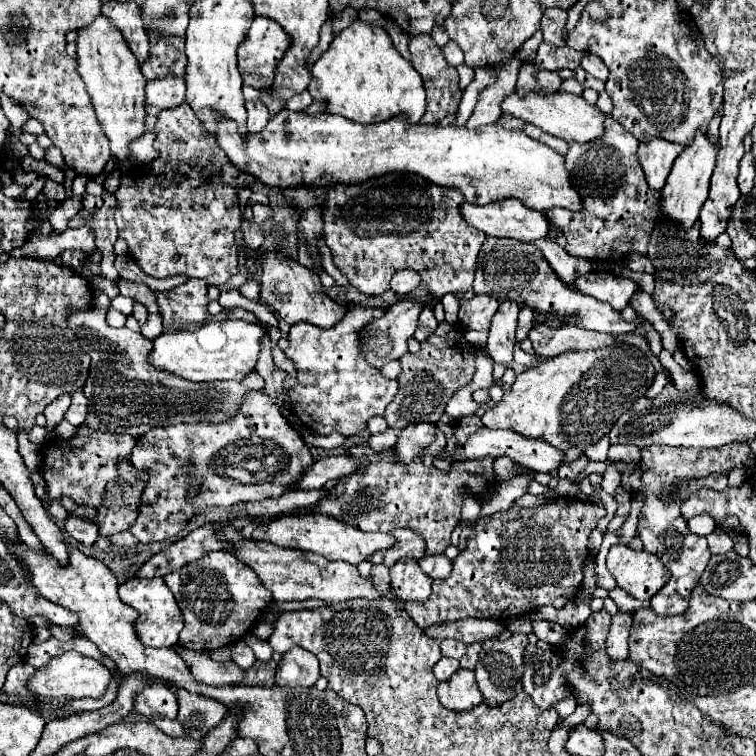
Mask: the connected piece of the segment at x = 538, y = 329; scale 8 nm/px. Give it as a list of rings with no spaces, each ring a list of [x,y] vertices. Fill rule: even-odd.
[[[534,325],[528,333],[528,339],[532,341],[536,355],[542,357],[554,357],[568,349],[598,349],[602,345],[616,343],[612,335],[588,331],[576,325],[562,325],[562,327]]]

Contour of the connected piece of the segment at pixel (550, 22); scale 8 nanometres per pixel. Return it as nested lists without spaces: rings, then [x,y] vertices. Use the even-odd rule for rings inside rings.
[[[550,7],[550,9],[544,9],[544,17],[542,17],[542,33],[544,33],[544,41],[546,43],[552,43],[556,47],[564,45],[564,39],[562,39],[562,29],[564,29],[564,23],[566,23],[566,9],[556,9],[556,7]]]

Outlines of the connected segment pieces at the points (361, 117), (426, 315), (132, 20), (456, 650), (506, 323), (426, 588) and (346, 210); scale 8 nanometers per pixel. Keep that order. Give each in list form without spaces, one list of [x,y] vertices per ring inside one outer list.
[[[362,19],[340,31],[328,51],[314,63],[308,91],[316,101],[326,103],[328,113],[338,113],[358,123],[380,123],[398,113],[406,113],[410,121],[418,123],[426,105],[420,73],[396,51],[390,35],[380,25],[370,25]]]
[[[426,307],[426,309],[420,313],[420,321],[418,321],[418,329],[416,329],[414,337],[416,337],[418,341],[424,341],[428,335],[432,335],[432,333],[436,331],[436,327],[438,327],[438,321],[436,321],[436,317],[434,317],[434,309]]]
[[[106,1],[102,3],[102,15],[112,19],[112,23],[122,31],[128,47],[134,51],[136,59],[142,63],[148,57],[148,35],[142,27],[142,11],[136,1]]]
[[[444,639],[440,647],[442,647],[442,655],[454,657],[454,659],[460,659],[466,653],[466,645],[458,639]]]
[[[500,303],[498,311],[492,317],[490,325],[490,337],[486,351],[496,363],[510,365],[512,363],[512,349],[516,343],[516,327],[518,327],[518,303]]]
[[[400,559],[392,569],[392,587],[402,601],[424,601],[430,597],[432,579],[420,569],[416,559]]]
[[[388,173],[386,177],[374,177],[362,185],[338,185],[338,189],[330,189],[326,197],[324,241],[334,255],[336,267],[360,293],[382,295],[390,289],[388,285],[394,271],[408,267],[420,273],[422,283],[438,299],[446,293],[466,293],[472,287],[476,257],[486,235],[462,221],[458,205],[460,199],[452,201],[450,189],[438,189],[438,185],[430,185],[430,181],[424,177],[414,177],[414,173]]]

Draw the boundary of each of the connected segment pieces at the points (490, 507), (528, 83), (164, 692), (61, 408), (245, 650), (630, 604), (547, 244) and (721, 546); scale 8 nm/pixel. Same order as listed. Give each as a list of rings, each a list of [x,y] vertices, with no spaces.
[[[536,472],[533,475],[516,475],[508,481],[500,481],[494,497],[482,505],[480,517],[482,515],[490,515],[490,513],[498,513],[498,511],[506,511],[514,505],[514,501],[518,497],[522,497],[528,491],[528,485],[532,481],[537,481],[543,486],[548,486],[552,476],[549,473]]]
[[[522,63],[518,73],[516,91],[520,95],[526,95],[528,91],[540,91],[540,93],[554,93],[560,89],[560,75],[552,71],[538,69],[534,63]]]
[[[148,685],[146,689],[142,689],[142,693],[138,693],[134,709],[148,717],[164,717],[164,719],[176,719],[178,715],[178,701],[174,691],[170,691],[164,685]]]
[[[60,395],[58,399],[54,399],[48,407],[46,407],[46,411],[44,411],[44,415],[46,415],[46,427],[52,431],[62,419],[64,419],[64,413],[66,413],[66,409],[68,409],[68,405],[72,403],[72,395]]]
[[[236,641],[236,643],[230,647],[230,653],[232,653],[232,661],[234,661],[242,671],[248,671],[248,669],[256,663],[256,657],[254,657],[252,649],[250,649],[244,641]]]
[[[614,587],[612,591],[610,591],[610,597],[616,601],[616,605],[620,607],[620,611],[638,611],[640,607],[648,607],[648,601],[638,601],[638,599],[634,599],[630,593],[626,593],[626,591],[622,591],[620,587]]]
[[[550,237],[536,239],[534,245],[544,253],[546,261],[550,261],[550,265],[554,267],[558,277],[562,277],[562,281],[570,281],[572,283],[576,277],[592,271],[592,261],[590,259],[568,255],[566,249],[560,247],[556,241],[552,241]]]
[[[714,529],[710,535],[706,535],[706,539],[708,539],[708,545],[710,545],[712,555],[732,551],[734,541],[732,541],[732,539],[730,539],[730,535],[728,535],[726,531],[722,531],[722,529]]]

